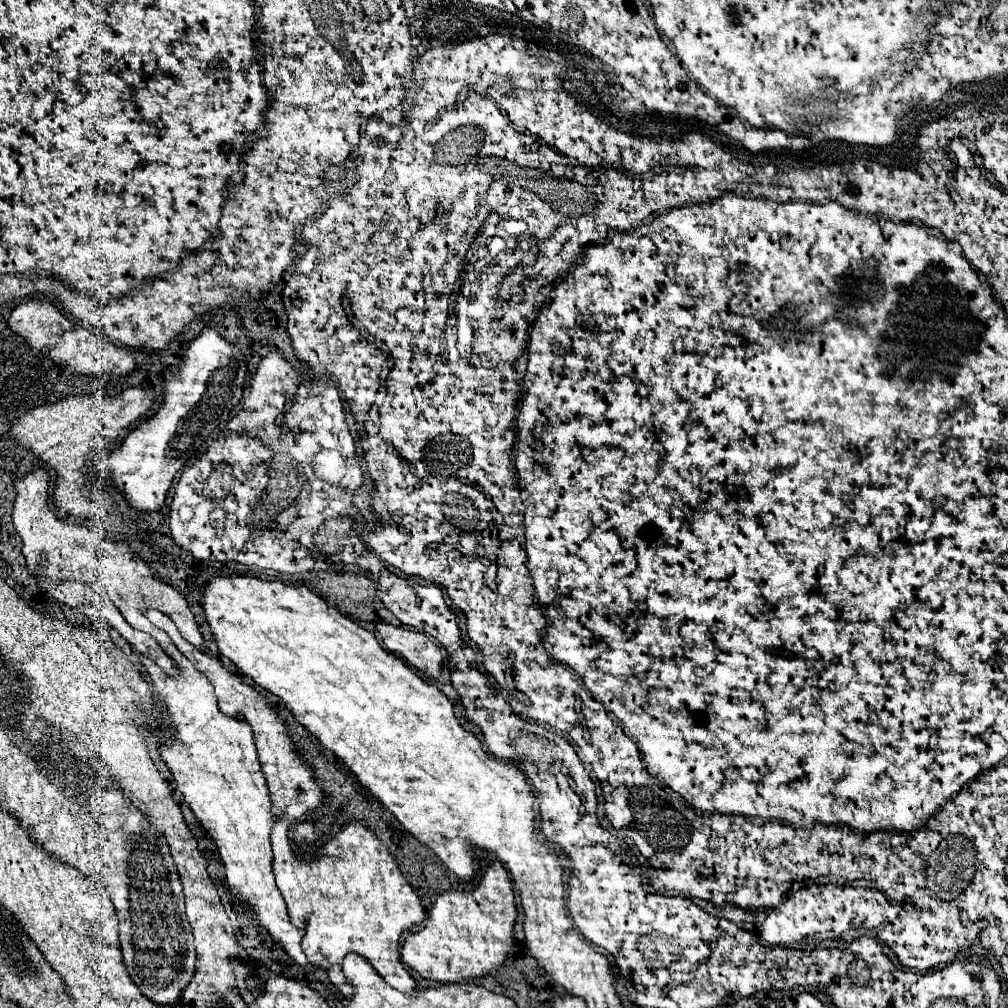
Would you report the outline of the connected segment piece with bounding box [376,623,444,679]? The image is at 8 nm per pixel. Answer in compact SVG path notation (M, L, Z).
M378 623L376 631L380 631L386 649L402 657L410 667L418 669L420 675L428 679L438 679L442 675L444 655L442 649L430 637L418 631L410 631L386 623Z

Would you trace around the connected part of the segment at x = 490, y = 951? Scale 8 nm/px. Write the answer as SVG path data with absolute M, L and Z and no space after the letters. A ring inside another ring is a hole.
M494 861L482 869L482 877L470 891L444 891L436 897L430 909L430 917L426 925L414 933L410 933L402 945L402 961L420 973L424 979L442 981L442 983L458 983L472 977L484 977L502 967L506 955L512 945L512 927L516 921L516 903L514 903L514 887L504 871L504 867Z

